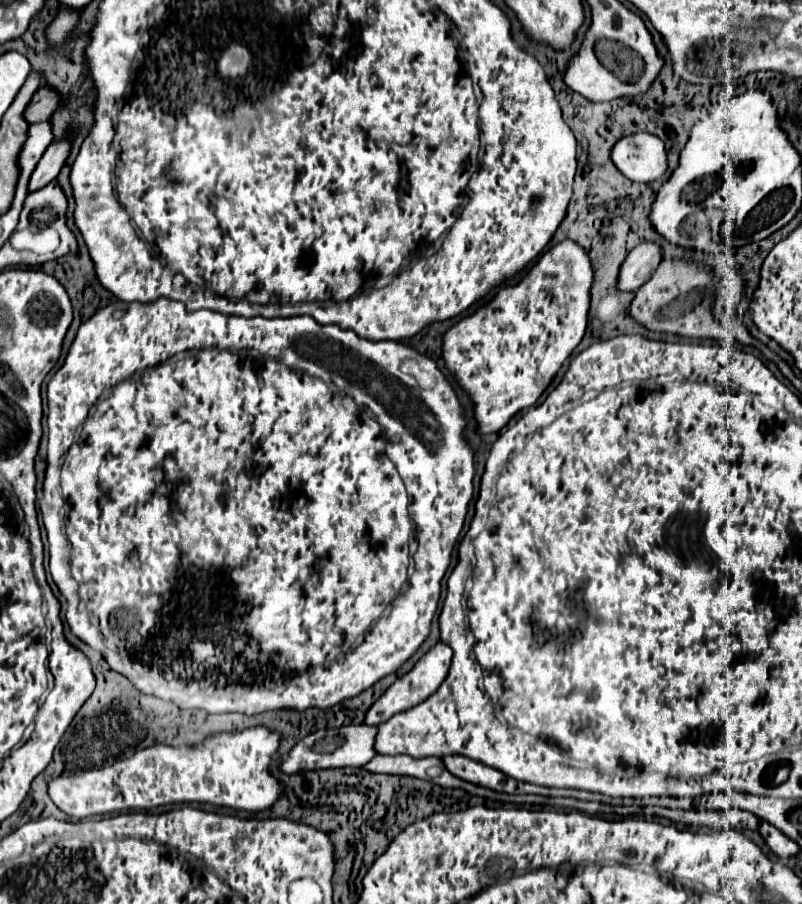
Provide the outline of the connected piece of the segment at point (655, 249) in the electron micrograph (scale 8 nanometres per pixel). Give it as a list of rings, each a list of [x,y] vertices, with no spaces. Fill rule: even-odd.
[[[641,242],[623,262],[619,272],[619,290],[639,290],[643,282],[653,276],[659,262],[663,260],[663,250],[657,242]]]

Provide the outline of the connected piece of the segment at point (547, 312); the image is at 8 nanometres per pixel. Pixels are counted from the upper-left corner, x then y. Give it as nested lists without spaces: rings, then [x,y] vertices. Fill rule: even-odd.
[[[563,240],[537,260],[531,270],[525,272],[521,282],[501,286],[493,300],[453,324],[443,334],[445,368],[473,402],[477,434],[499,432],[517,412],[531,408],[547,390],[561,364],[571,356],[585,334],[593,276],[595,270],[591,268],[585,248],[575,240]]]

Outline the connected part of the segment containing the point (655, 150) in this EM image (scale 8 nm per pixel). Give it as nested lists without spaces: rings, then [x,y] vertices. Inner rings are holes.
[[[637,132],[621,138],[613,146],[611,156],[621,174],[633,182],[655,182],[667,170],[665,146],[657,136],[649,132]]]

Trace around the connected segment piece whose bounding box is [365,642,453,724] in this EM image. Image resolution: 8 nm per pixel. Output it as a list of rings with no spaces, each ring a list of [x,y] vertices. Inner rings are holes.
[[[443,642],[435,644],[427,654],[423,654],[423,656],[415,662],[413,670],[409,670],[407,674],[403,674],[401,678],[397,678],[397,680],[385,690],[385,694],[367,710],[365,722],[367,722],[367,724],[381,724],[381,722],[389,720],[393,714],[405,712],[405,710],[409,710],[409,708],[425,702],[431,694],[435,694],[435,690],[439,690],[439,686],[441,686],[443,680],[447,678],[447,672],[449,672],[449,666],[451,666],[451,654],[453,654],[453,652],[451,652],[451,648],[449,648],[447,644],[443,644]]]

